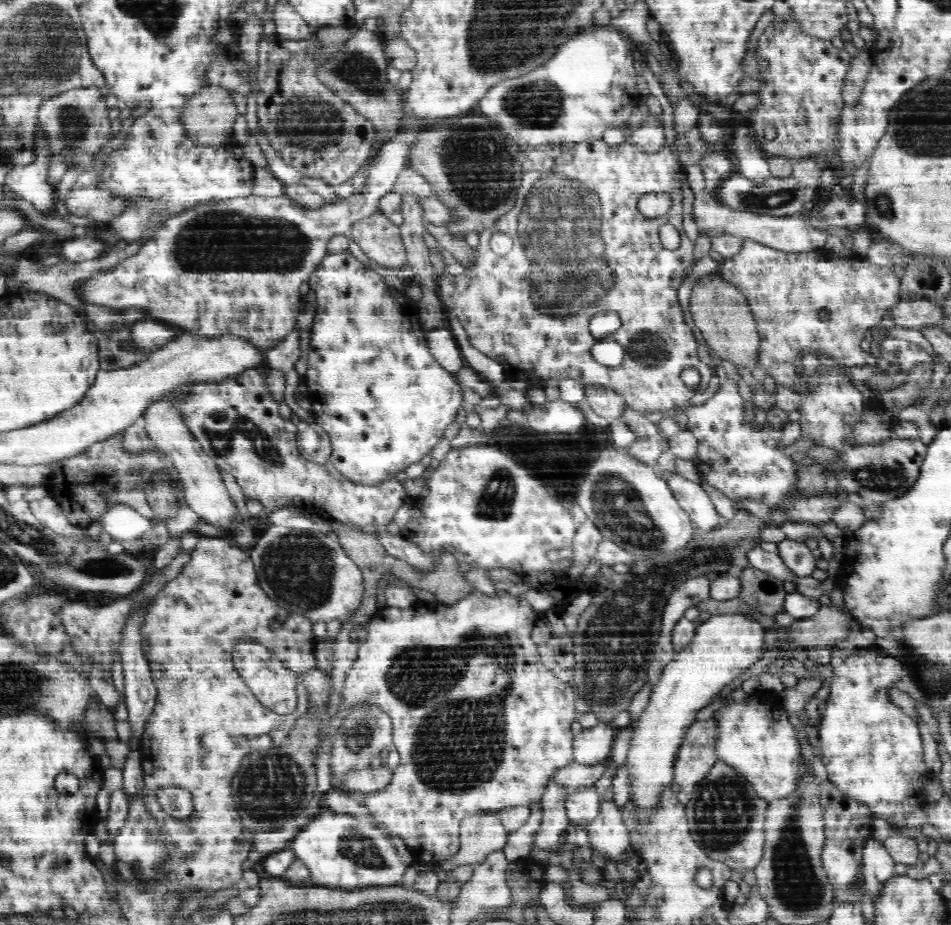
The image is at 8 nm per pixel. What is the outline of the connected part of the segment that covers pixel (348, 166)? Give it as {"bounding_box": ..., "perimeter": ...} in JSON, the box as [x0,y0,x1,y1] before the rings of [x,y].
{"bounding_box":[256,34,375,187],"perimeter":[[[278,34],[262,37],[259,42],[256,108],[260,130],[267,136],[277,156],[304,176],[323,180],[333,187],[348,182],[370,158],[372,140],[375,137],[372,122],[358,113],[349,102],[342,102],[333,89],[322,82],[317,73],[324,65],[324,58],[306,56],[306,50],[314,48],[312,42],[306,39],[285,40]]]}

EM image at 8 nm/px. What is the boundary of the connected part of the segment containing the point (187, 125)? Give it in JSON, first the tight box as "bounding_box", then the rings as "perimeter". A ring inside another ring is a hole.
{"bounding_box":[179,85,239,147],"perimeter":[[[206,85],[200,88],[180,110],[179,122],[182,122],[183,130],[190,139],[209,147],[219,147],[231,144],[231,137],[239,115],[236,102],[234,102],[230,90],[222,88],[221,85]]]}

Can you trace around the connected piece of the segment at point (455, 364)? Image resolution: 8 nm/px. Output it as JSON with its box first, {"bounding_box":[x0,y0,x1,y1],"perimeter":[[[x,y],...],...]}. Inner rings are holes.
{"bounding_box":[426,328,466,373],"perimeter":[[[436,328],[426,334],[428,348],[434,354],[434,358],[451,373],[456,373],[466,365],[460,347],[451,329]]]}

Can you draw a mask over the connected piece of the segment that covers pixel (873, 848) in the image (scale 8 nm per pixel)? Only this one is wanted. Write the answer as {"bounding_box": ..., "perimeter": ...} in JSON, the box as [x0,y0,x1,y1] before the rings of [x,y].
{"bounding_box":[862,837,896,900],"perimeter":[[[870,837],[863,846],[862,870],[864,885],[874,900],[885,882],[894,876],[896,861],[890,856],[882,841]]]}

